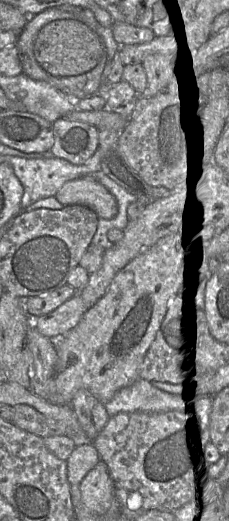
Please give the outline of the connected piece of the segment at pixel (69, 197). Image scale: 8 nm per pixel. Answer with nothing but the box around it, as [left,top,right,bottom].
[55,176,118,219]

